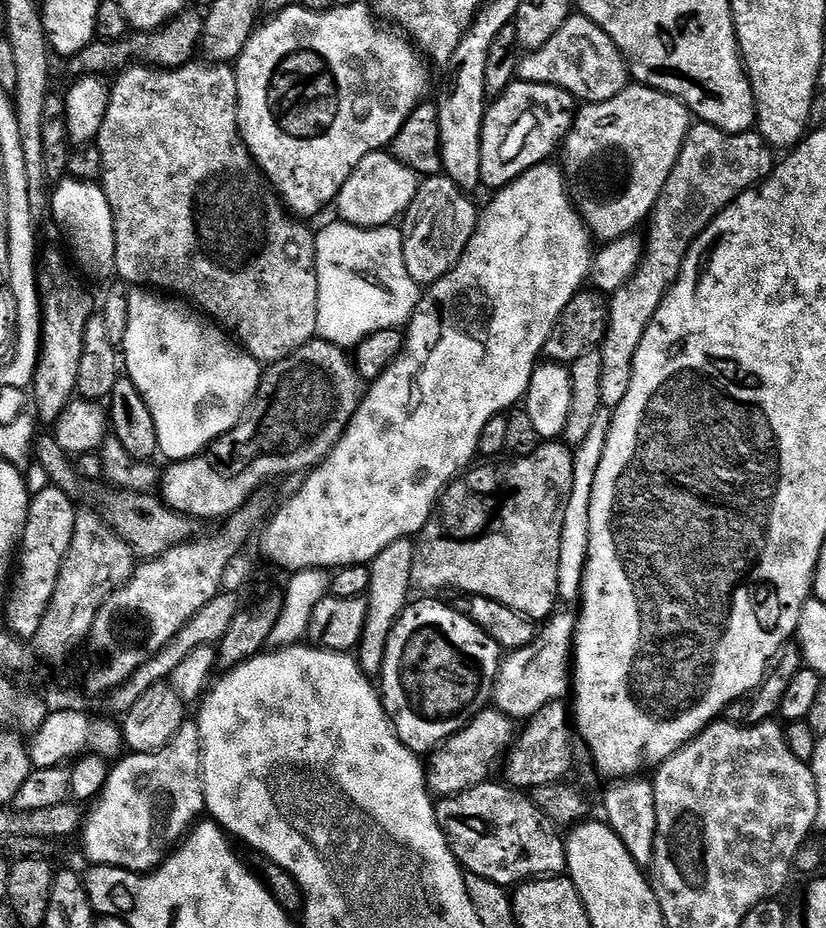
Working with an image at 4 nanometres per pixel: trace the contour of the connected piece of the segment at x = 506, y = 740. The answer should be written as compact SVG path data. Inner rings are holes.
M492 710L477 717L477 720L461 729L455 736L449 739L450 746L445 752L438 753L434 758L434 782L437 791L458 796L462 792L468 792L480 784L485 784L491 779L491 772L500 756L505 757L511 749L511 742L516 730L511 717L507 713ZM512 722L512 723L510 723ZM510 746L510 747L509 747ZM436 770L436 772L435 772Z

